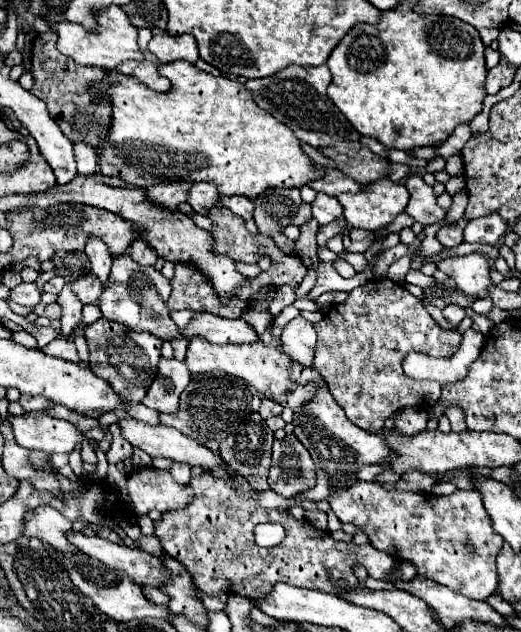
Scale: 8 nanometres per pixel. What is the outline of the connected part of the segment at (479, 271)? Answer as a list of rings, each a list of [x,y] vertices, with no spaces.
[[[468,254],[468,256],[452,256],[446,260],[436,262],[438,270],[442,270],[444,274],[448,274],[458,290],[462,290],[466,296],[472,298],[486,298],[488,296],[488,288],[494,286],[494,282],[490,280],[490,262],[486,256],[482,254]]]

